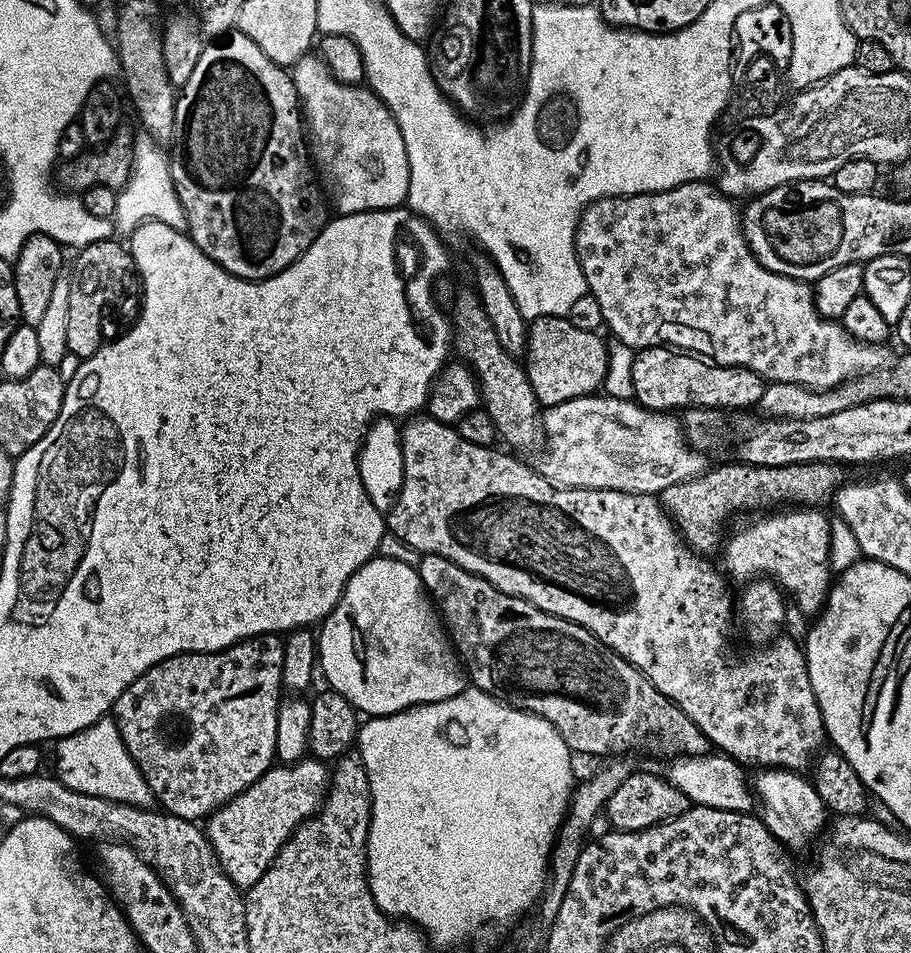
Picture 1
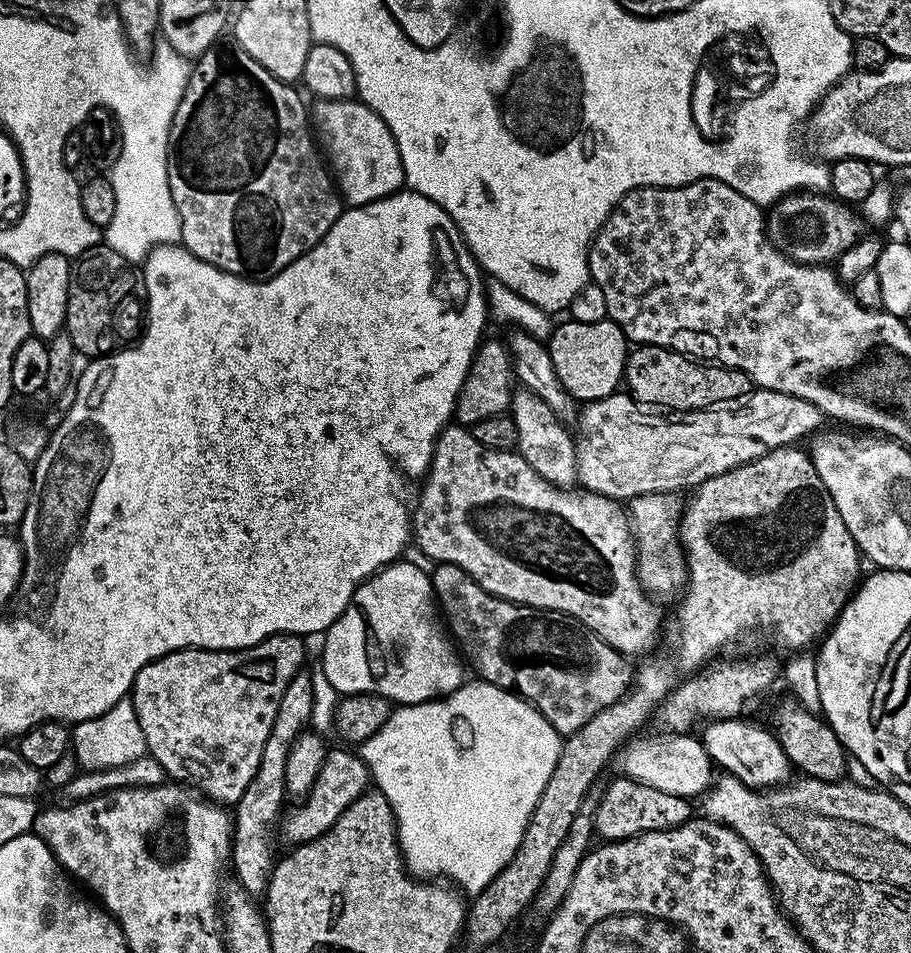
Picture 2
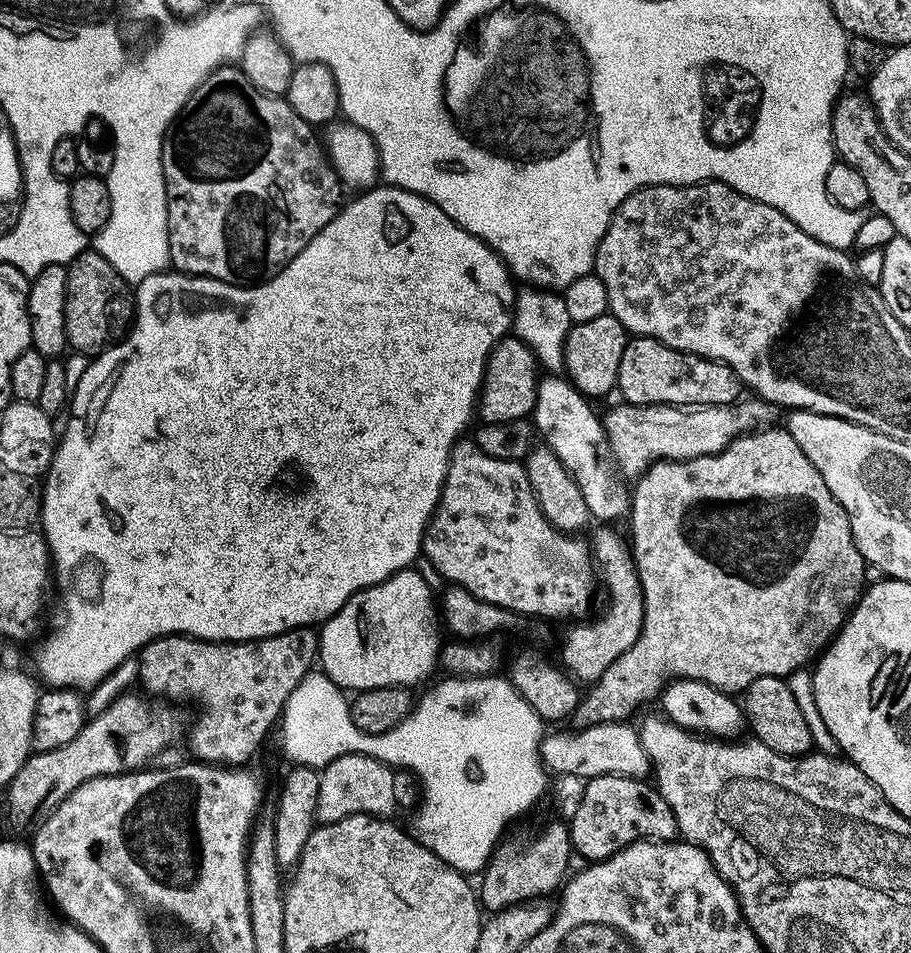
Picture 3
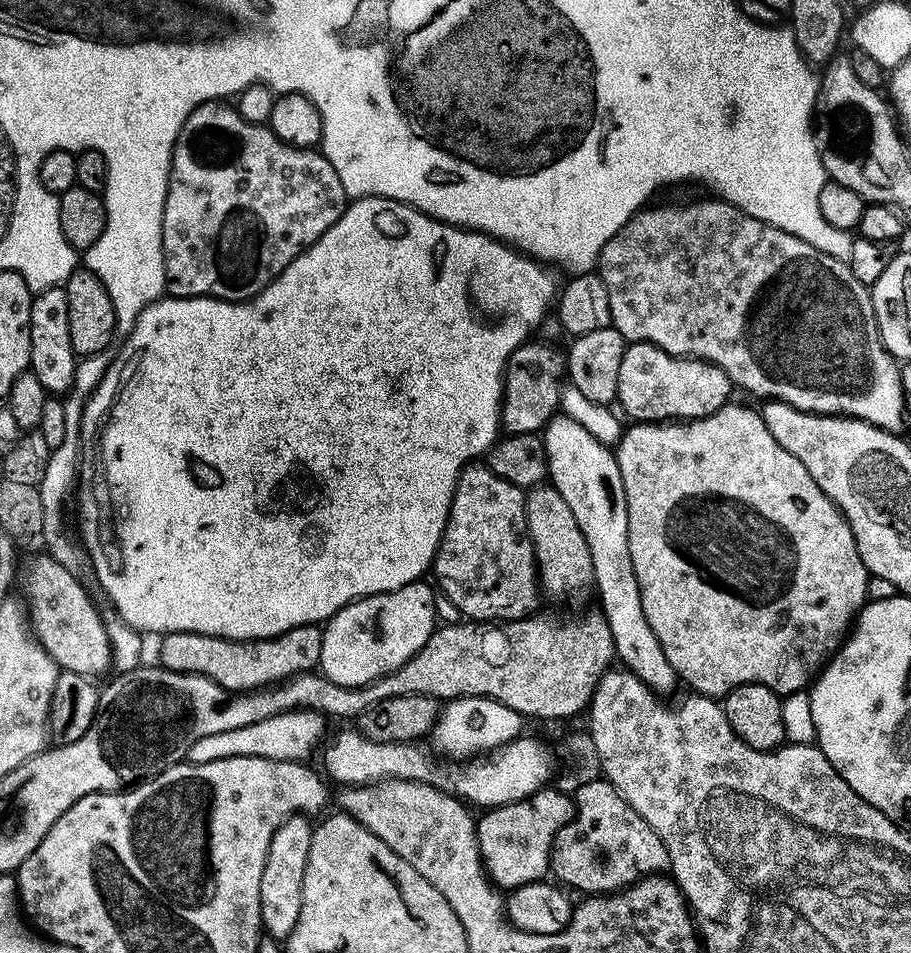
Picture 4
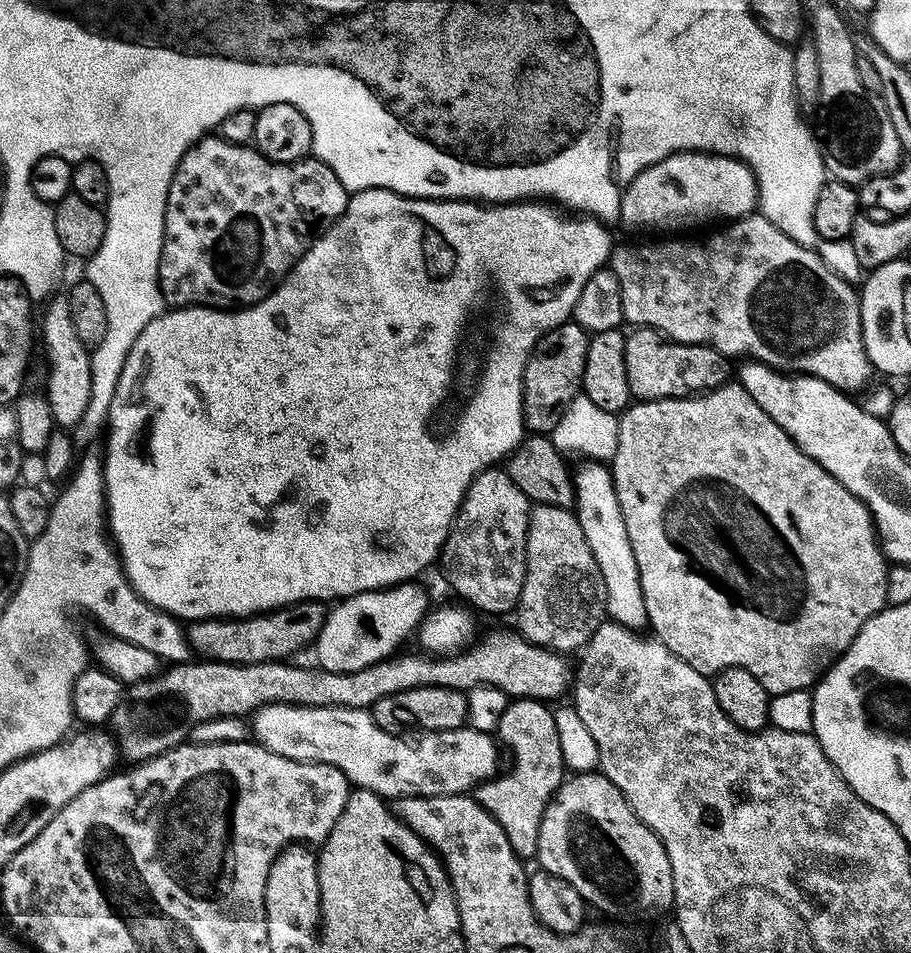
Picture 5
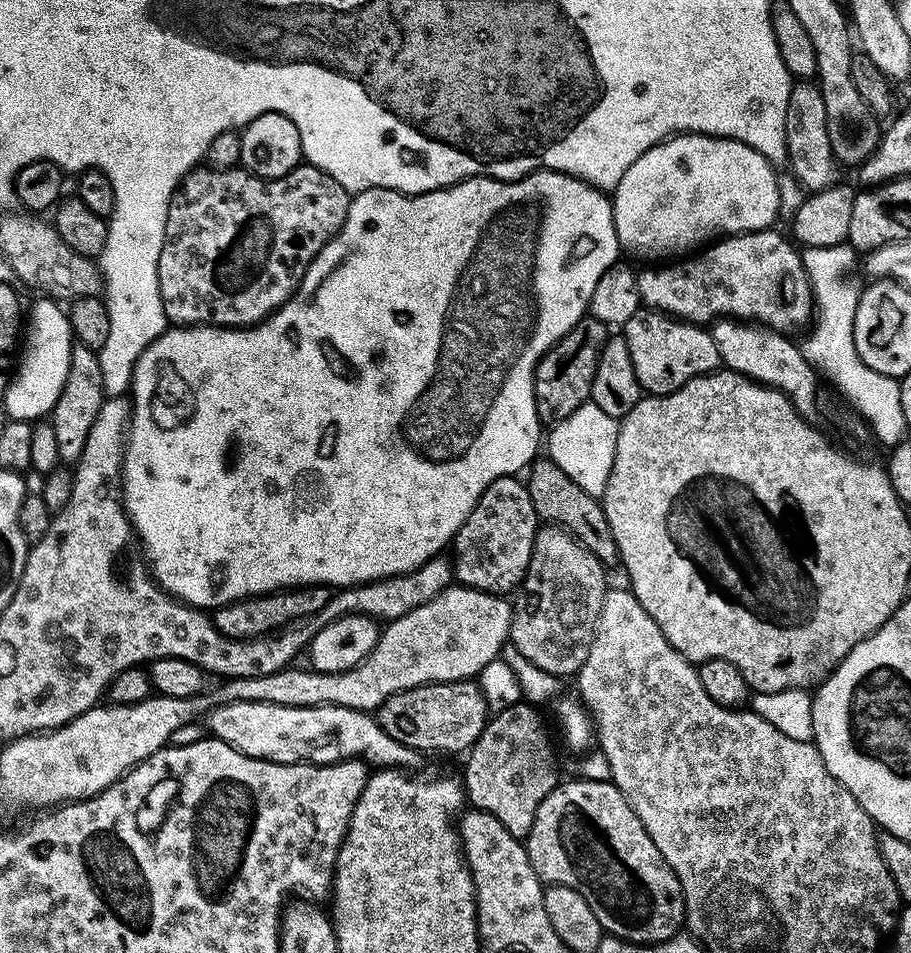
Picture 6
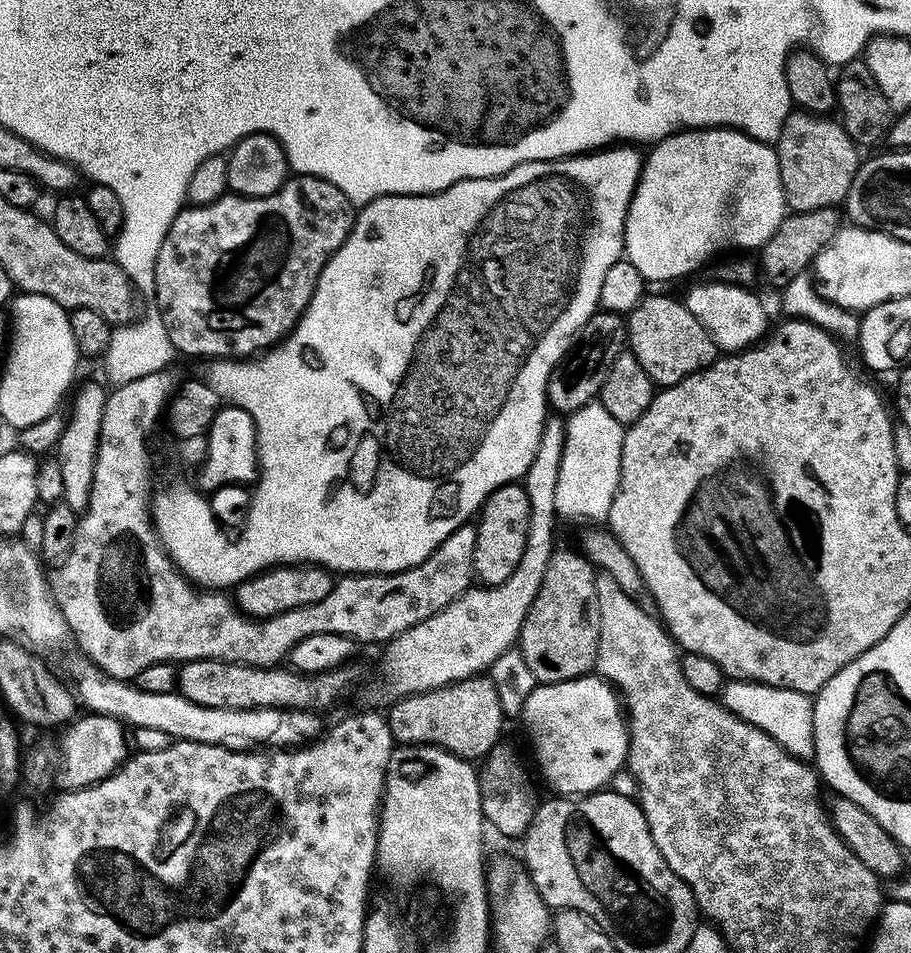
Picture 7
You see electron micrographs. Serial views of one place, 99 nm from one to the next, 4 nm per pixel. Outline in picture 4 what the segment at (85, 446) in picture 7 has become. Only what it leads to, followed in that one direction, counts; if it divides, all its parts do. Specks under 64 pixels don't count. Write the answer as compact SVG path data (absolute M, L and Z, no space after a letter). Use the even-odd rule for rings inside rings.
M67 287L47 288L32 298L30 310L30 371L49 394L67 394L76 381L78 357L70 342L70 302Z

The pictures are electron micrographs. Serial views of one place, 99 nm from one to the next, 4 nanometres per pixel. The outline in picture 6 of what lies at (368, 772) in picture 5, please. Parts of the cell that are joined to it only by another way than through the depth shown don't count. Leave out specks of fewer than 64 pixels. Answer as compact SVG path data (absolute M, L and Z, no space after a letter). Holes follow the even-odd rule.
M238 701L230 705L220 705L217 708L210 709L206 715L206 728L215 739L226 742L234 750L238 750L242 754L246 754L250 758L258 758L259 760L269 760L270 762L278 762L279 764L337 764L340 760L350 760L359 758L364 761L365 765L381 768L403 768L405 770L413 767L412 763L418 759L418 753L415 748L410 746L402 746L402 742L394 742L394 738L390 738L390 734L386 734L386 730L380 728L380 724L367 711L358 709L343 708L341 705L312 705L309 708L302 706L286 706L267 704L260 701Z

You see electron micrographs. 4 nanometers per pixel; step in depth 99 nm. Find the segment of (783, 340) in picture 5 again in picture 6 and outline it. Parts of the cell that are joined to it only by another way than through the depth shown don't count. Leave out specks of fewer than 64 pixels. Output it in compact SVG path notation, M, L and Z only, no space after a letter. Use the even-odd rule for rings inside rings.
M776 230L740 232L736 236L725 236L709 243L703 249L704 256L692 254L677 259L677 264L664 262L661 268L648 268L644 273L641 271L636 277L640 303L643 307L664 312L675 319L687 320L689 324L708 326L721 318L731 318L755 322L783 334L792 334L795 328L802 327L811 316L813 319L814 293L801 253L792 249L789 237L785 236L779 236Z

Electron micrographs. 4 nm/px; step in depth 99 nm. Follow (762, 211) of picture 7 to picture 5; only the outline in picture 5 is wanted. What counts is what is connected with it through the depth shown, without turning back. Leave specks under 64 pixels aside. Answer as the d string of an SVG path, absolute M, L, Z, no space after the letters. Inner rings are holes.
M676 152L662 162L646 167L627 185L620 198L620 220L632 228L674 228L680 218L692 224L707 220L731 222L749 215L757 205L759 188L754 174L735 156L719 156L707 152Z

